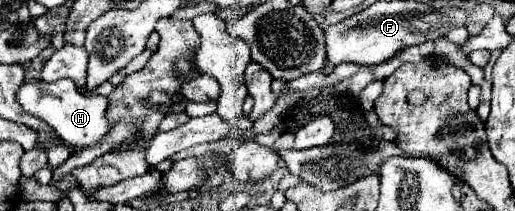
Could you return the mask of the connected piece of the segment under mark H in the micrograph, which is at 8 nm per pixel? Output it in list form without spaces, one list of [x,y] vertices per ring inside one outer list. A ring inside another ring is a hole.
[[[42,79],[24,81],[16,91],[16,101],[20,103],[20,107],[26,113],[48,123],[66,143],[70,143],[76,149],[98,143],[110,131],[110,125],[104,119],[106,97],[78,93],[72,79],[60,79],[60,81],[52,81],[52,83],[46,83]]]

